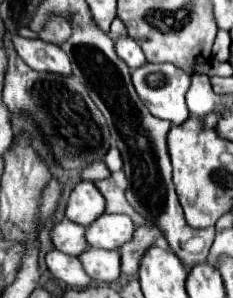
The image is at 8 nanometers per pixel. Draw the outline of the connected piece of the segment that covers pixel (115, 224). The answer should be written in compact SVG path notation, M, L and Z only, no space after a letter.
M102 214L86 228L86 240L92 248L116 250L132 240L134 224L126 214Z

